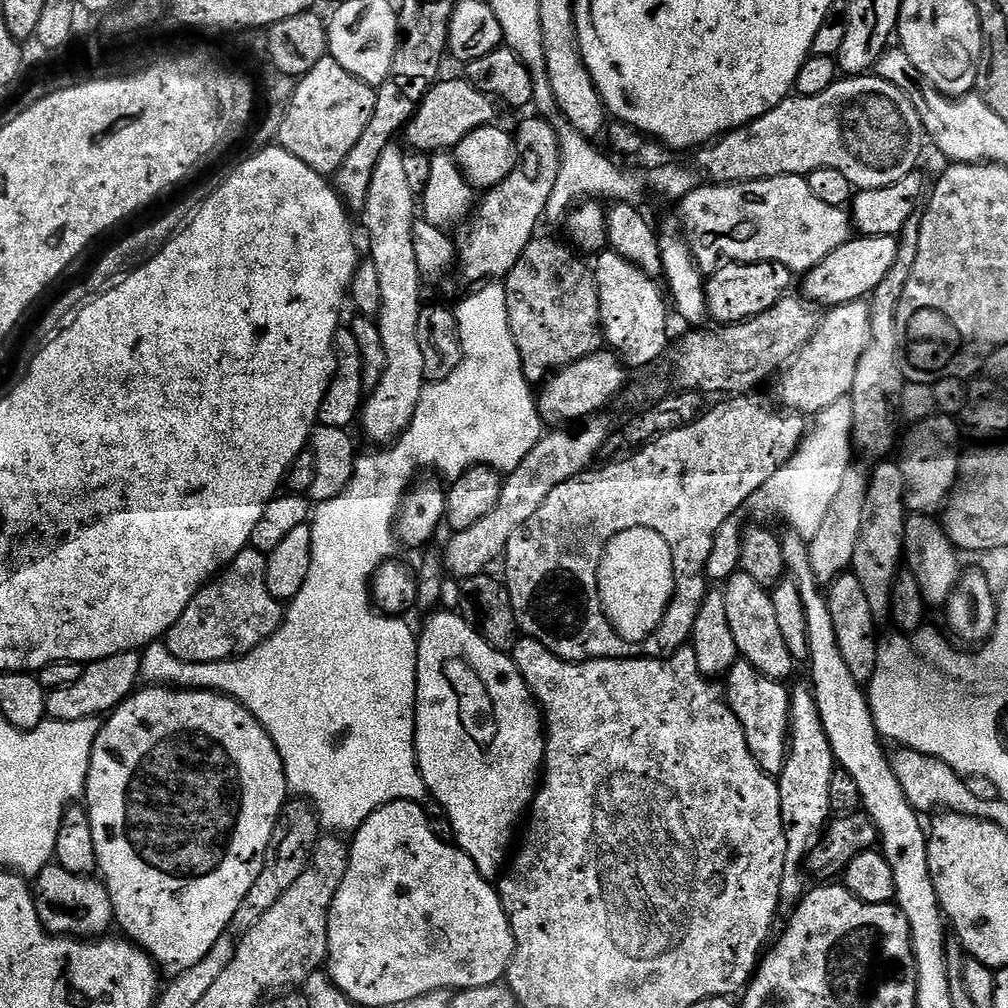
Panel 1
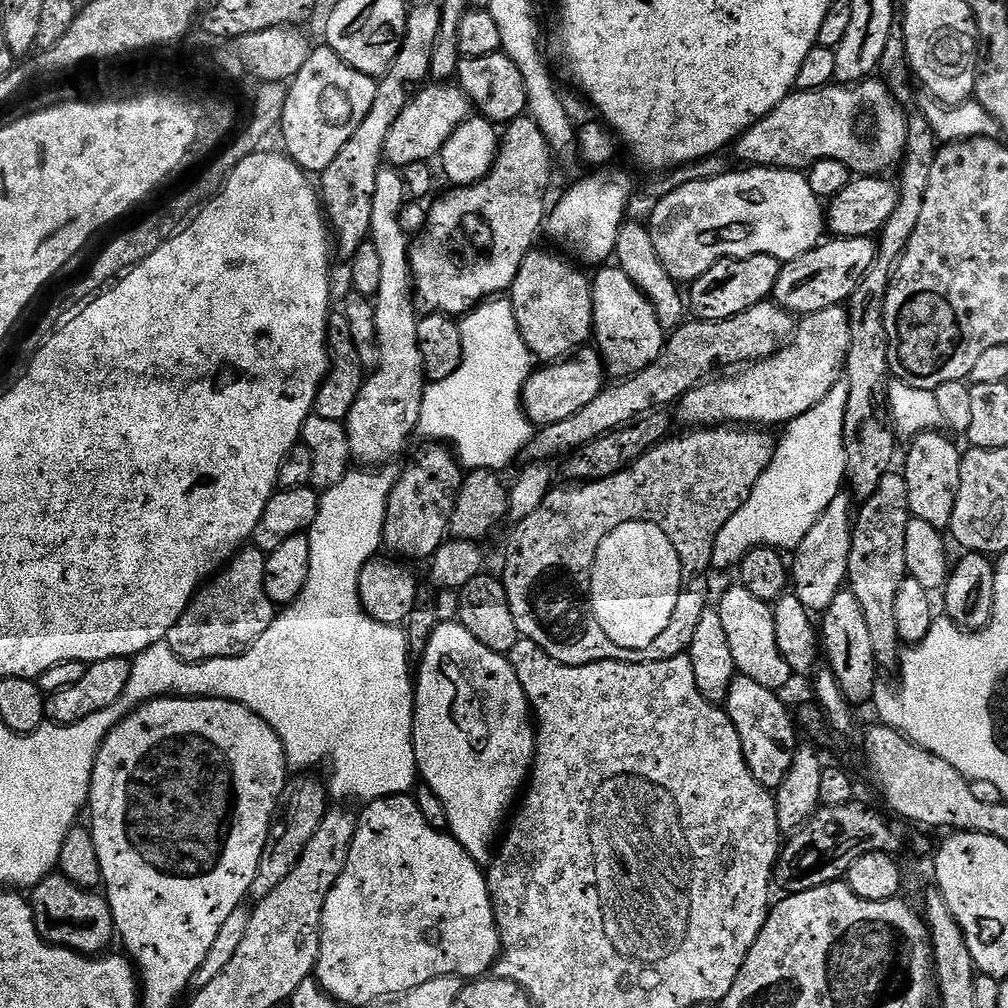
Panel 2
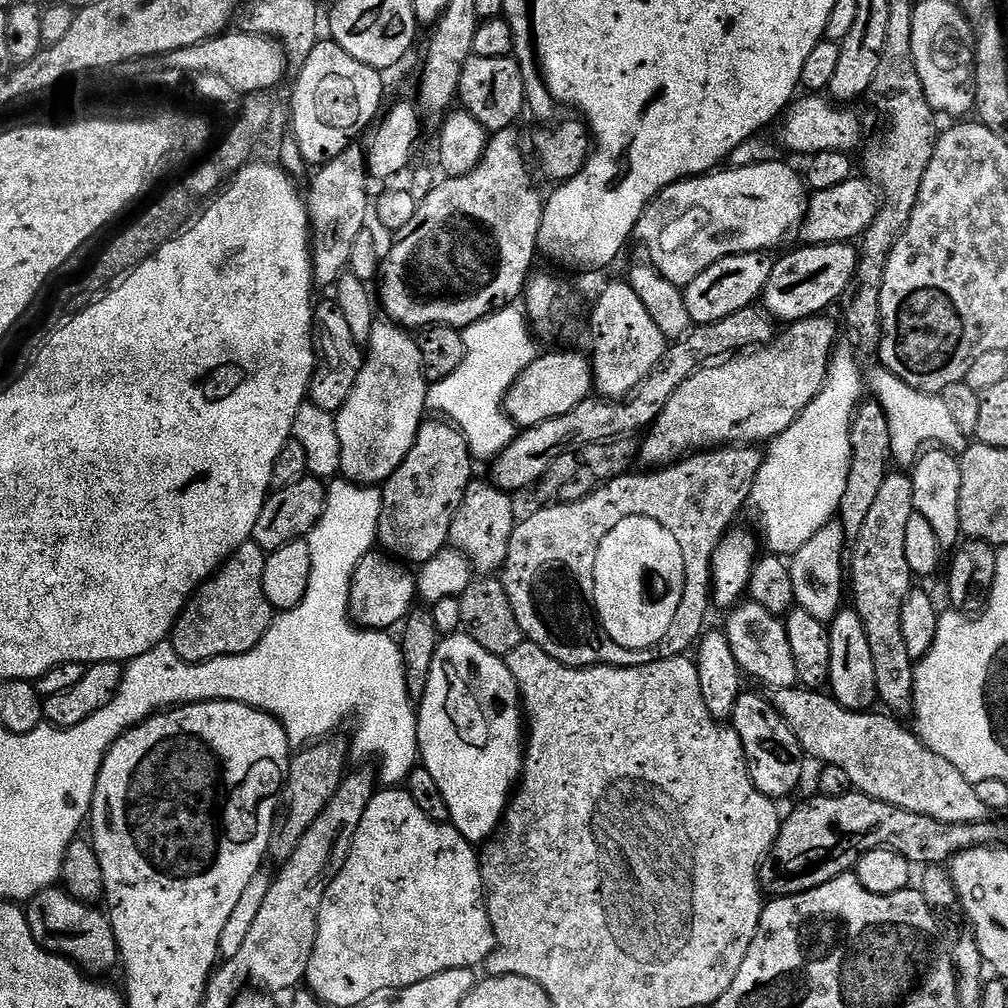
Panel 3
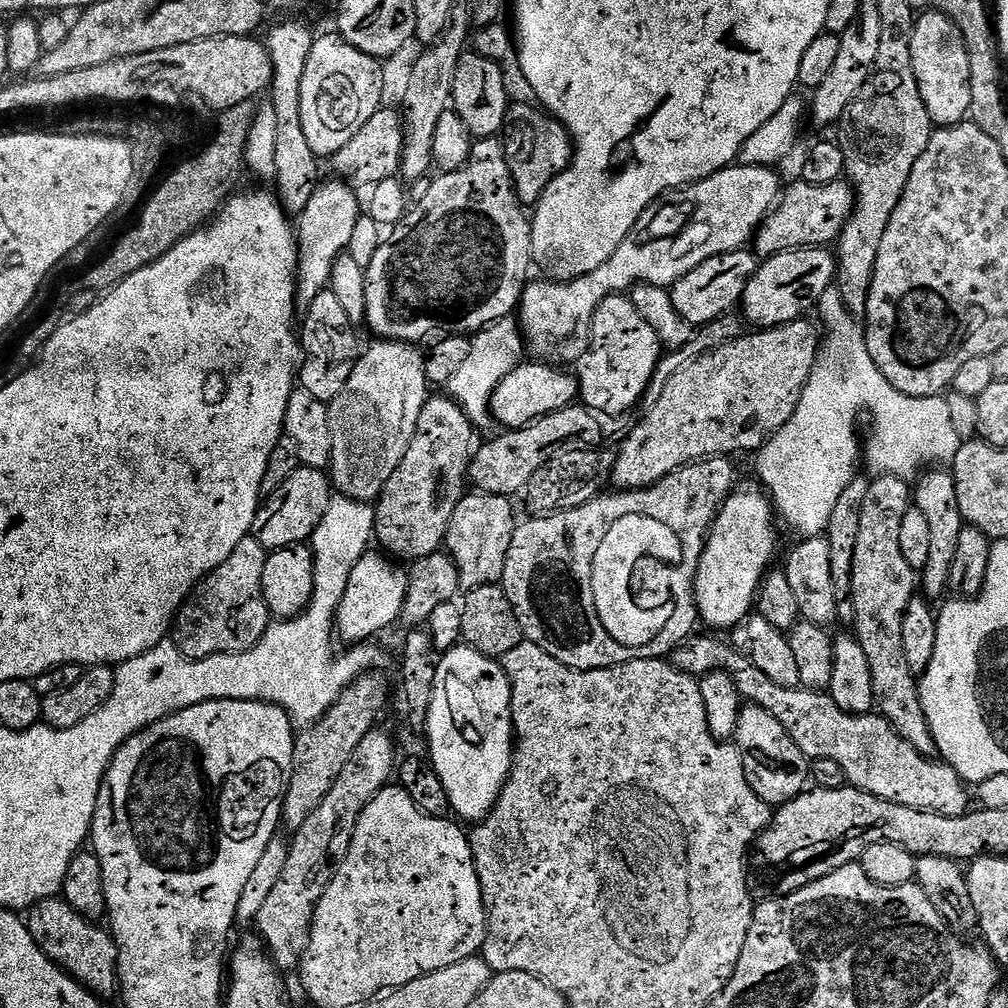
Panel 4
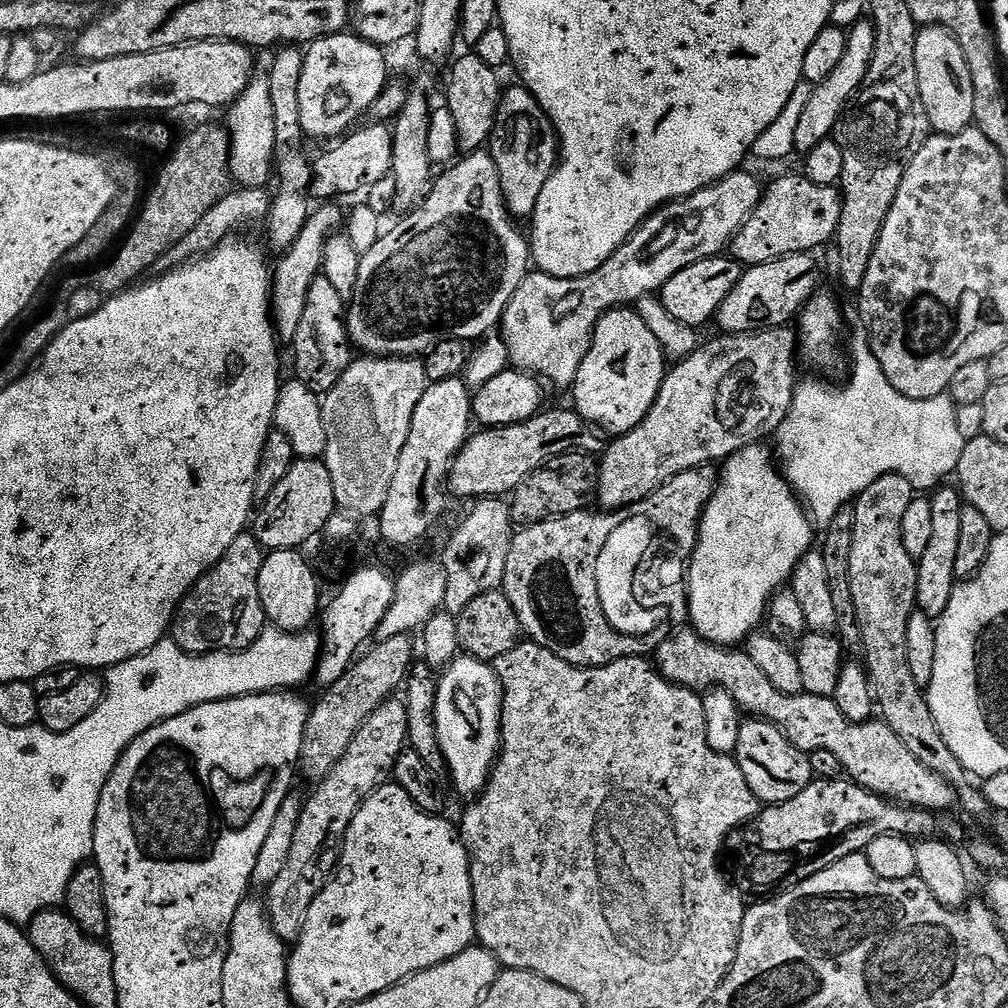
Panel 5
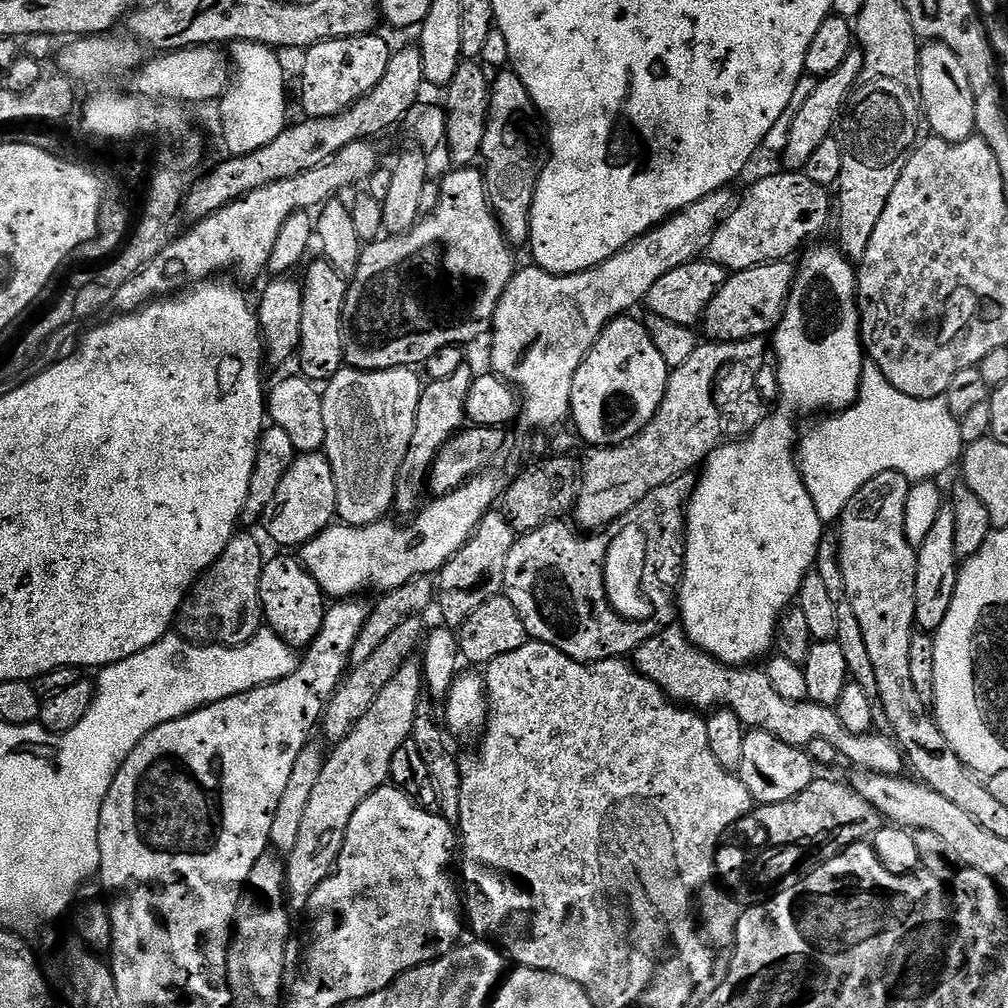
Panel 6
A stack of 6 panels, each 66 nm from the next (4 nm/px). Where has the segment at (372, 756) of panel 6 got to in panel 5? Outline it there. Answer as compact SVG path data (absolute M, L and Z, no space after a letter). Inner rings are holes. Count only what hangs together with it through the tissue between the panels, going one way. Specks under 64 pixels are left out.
M393 698L388 700L354 734L354 742L350 742L350 750L342 754L338 766L330 770L330 774L324 780L315 785L316 793L304 800L304 809L298 818L298 830L294 830L294 843L290 849L290 859L282 869L282 874L274 878L274 882L266 890L266 907L268 917L272 923L272 929L278 934L278 938L285 942L295 942L300 939L305 931L310 906L314 906L314 898L333 879L339 865L340 856L344 853L344 835L350 830L350 822L354 822L354 814L363 806L368 796L374 795L384 784L393 779L398 758L404 753L408 743L408 727L406 726L406 710L403 699Z

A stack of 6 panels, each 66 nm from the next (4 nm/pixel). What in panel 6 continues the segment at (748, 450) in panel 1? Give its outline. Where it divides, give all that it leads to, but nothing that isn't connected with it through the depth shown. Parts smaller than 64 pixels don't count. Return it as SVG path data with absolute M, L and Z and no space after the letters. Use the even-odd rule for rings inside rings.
M692 474L676 476L658 486L658 490L650 490L634 510L595 534L581 534L571 523L564 524L568 522L553 522L517 538L506 558L503 595L514 602L514 610L522 617L529 637L562 650L562 654L578 662L596 664L600 660L631 657L646 638L654 638L662 629L673 627L678 614L662 618L662 625L656 622L640 628L634 624L622 626L620 620L610 614L610 610L620 608L612 600L608 578L602 584L600 564L608 540L628 522L638 522L648 532L652 548L658 552L664 548L684 550L688 500L696 489L696 481L697 477Z

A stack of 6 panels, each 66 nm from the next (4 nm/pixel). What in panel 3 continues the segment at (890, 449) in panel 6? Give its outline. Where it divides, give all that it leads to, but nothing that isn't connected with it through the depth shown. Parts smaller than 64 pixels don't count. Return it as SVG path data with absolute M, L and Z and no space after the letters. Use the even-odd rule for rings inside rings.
M837 343L828 377L814 402L763 453L750 504L760 511L769 553L791 558L839 513L846 474L850 474L850 426L865 395L859 362L851 344ZM880 366L872 376L872 392L874 399L884 407L886 418L890 422L890 438L892 439L893 461L905 466L916 463L917 456L929 446L945 449L953 454L959 454L966 447L966 438L958 425L954 423L954 417L942 402L939 394L931 392L919 392L914 386L906 386L902 378L890 374L888 369Z

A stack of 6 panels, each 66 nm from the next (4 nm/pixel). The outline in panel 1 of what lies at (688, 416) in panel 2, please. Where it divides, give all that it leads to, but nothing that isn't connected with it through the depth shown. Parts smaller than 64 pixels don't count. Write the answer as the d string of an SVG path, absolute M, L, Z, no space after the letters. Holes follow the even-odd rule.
M864 300L829 307L819 317L814 334L775 377L776 396L783 407L800 414L815 414L845 399L854 384L854 369L870 336L870 310Z

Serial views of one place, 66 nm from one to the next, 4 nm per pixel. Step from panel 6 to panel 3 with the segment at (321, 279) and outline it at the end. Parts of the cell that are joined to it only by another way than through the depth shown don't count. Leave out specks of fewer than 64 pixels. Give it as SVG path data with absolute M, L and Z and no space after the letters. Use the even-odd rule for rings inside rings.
M335 302L315 305L312 314L312 340L316 344L319 360L308 387L308 400L314 406L335 414L344 405L346 398L350 398L350 390L354 390L354 382L358 382L365 353L361 345L356 344L353 331L350 330L345 315Z

